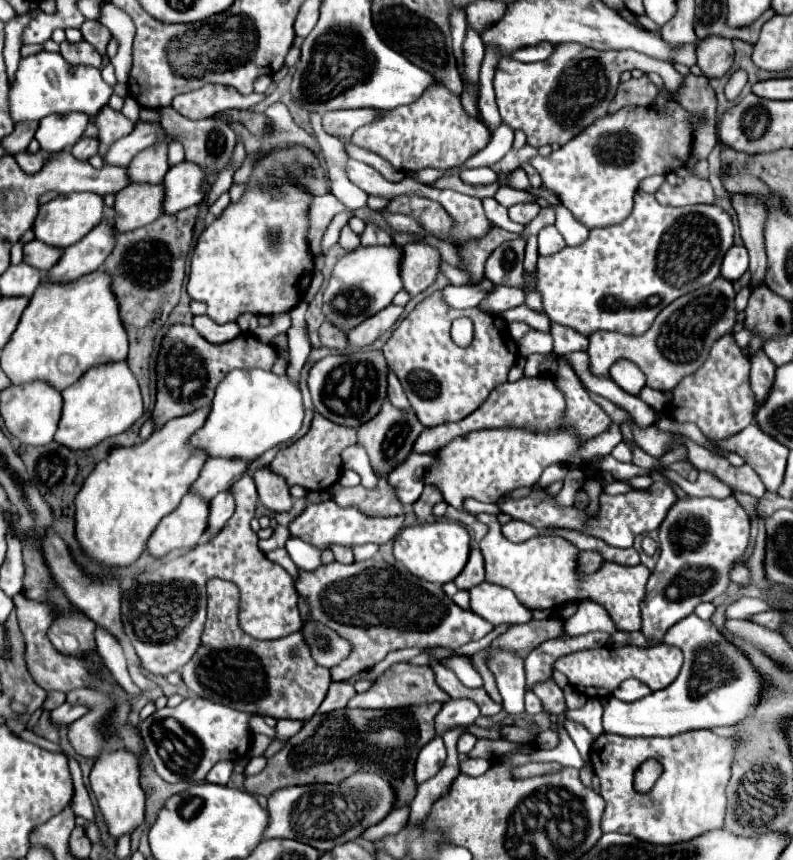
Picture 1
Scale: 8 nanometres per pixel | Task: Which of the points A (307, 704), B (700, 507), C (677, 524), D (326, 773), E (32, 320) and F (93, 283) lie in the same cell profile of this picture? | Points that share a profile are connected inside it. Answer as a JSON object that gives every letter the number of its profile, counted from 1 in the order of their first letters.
{"A":1,"B":2,"C":2,"D":3,"E":4,"F":4}

